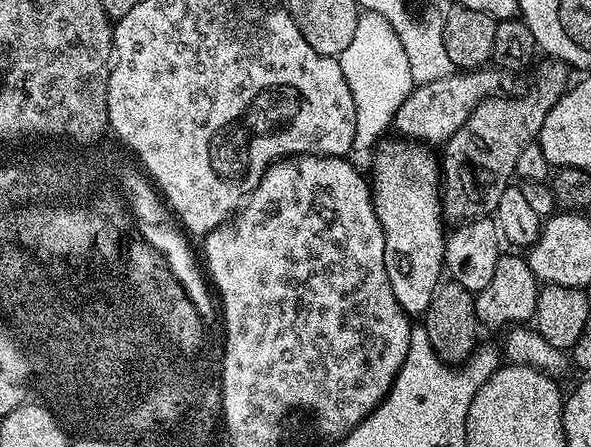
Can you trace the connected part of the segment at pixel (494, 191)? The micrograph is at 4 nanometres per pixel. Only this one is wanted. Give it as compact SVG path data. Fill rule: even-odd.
M545 59L542 62L541 66L538 64L532 70L532 73L534 72L533 82L518 97L498 95L481 101L475 107L475 111L471 111L467 123L463 123L463 127L459 127L459 131L455 131L455 135L451 135L448 141L444 142L440 150L442 153L439 153L439 172L441 175L441 211L446 222L478 221L480 217L496 214L503 191L514 180L515 163L519 160L523 147L534 144L540 138L543 119L547 119L551 107L557 105L558 99L571 85L569 66L562 61L552 59Z

